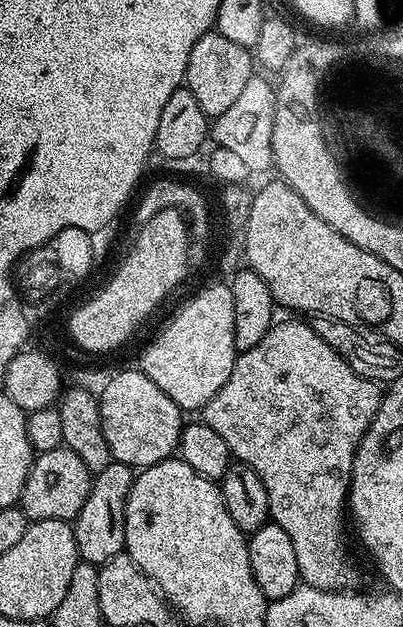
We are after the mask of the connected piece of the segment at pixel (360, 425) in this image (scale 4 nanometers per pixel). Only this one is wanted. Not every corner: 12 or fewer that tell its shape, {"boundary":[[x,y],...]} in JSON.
{"boundary":[[276,320],[201,420],[261,475],[302,584],[347,591],[343,517],[381,389]]}

